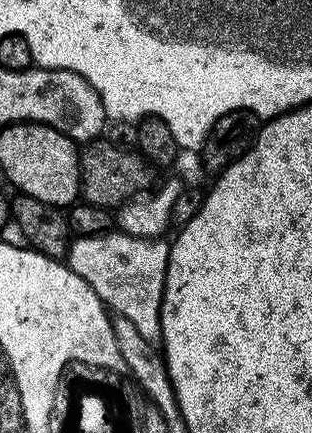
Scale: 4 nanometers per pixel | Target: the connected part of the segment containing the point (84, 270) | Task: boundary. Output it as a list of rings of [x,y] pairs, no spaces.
[[[113,229],[106,235],[76,237],[69,242],[66,266],[94,293],[113,316],[126,317],[149,341],[160,338],[160,310],[166,285],[169,244],[163,238],[143,239]]]

